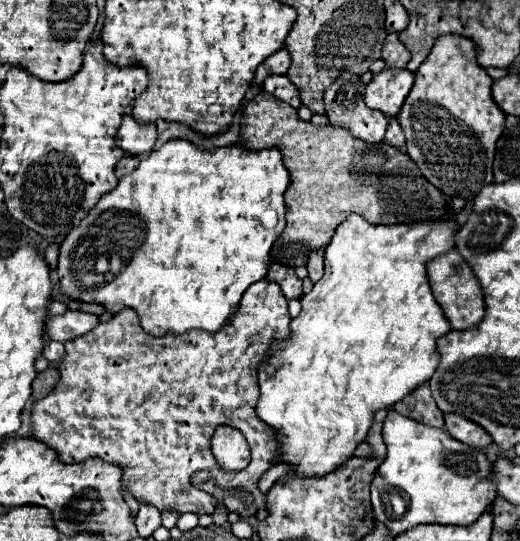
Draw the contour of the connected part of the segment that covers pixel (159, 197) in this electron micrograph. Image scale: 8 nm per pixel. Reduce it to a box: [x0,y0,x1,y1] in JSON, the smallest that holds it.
[57,138,291,334]

